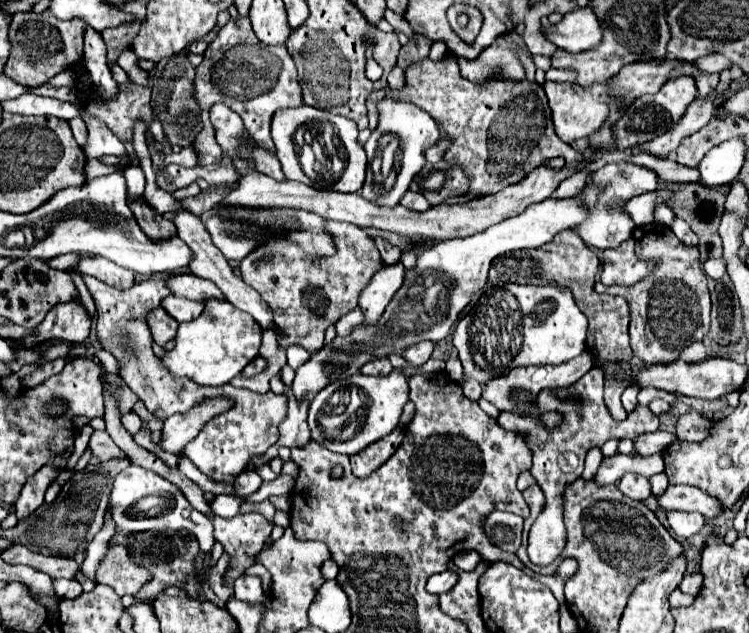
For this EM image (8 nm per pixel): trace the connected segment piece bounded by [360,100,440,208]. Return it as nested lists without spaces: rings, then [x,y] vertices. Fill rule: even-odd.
[[[382,100],[382,102],[378,102],[378,110],[380,110],[380,124],[378,124],[376,132],[372,132],[372,136],[364,144],[364,150],[368,156],[368,172],[366,172],[366,180],[364,180],[360,194],[372,204],[394,208],[400,204],[404,194],[410,190],[410,184],[412,184],[416,172],[420,172],[420,168],[424,168],[426,150],[432,144],[436,144],[436,140],[440,138],[440,126],[436,124],[436,120],[432,120],[430,114],[416,108],[414,104]],[[384,134],[394,136],[398,140],[398,150],[400,150],[400,154],[396,154],[396,160],[390,166],[390,170],[388,168],[384,170],[384,148],[380,144],[380,138]]]

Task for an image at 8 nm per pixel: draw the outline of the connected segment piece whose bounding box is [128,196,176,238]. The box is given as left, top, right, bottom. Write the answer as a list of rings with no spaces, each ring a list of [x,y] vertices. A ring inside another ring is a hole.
[[[138,196],[138,198],[130,198],[128,206],[132,208],[140,228],[150,236],[150,238],[170,238],[176,234],[176,226],[172,224],[172,220],[166,220],[162,214],[158,214],[152,206],[148,206],[148,202]]]

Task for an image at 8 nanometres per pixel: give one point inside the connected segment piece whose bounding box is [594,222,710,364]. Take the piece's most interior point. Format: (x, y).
(670, 308)

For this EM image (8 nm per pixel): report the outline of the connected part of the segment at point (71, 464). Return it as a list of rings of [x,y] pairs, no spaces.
[[[85,425],[78,430],[74,441],[74,452],[68,459],[68,471],[74,470],[77,461],[87,449],[90,436],[93,433],[93,431],[94,429],[89,425]]]

